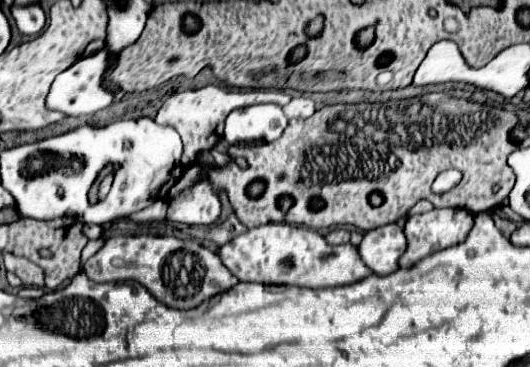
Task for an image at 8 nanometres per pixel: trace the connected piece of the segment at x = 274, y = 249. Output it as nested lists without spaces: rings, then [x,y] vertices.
[[[268,223],[248,229],[222,245],[218,255],[240,281],[256,281],[264,285],[296,285],[310,289],[342,287],[372,275],[372,269],[366,269],[358,247],[352,243],[328,245],[320,233],[288,223]]]

